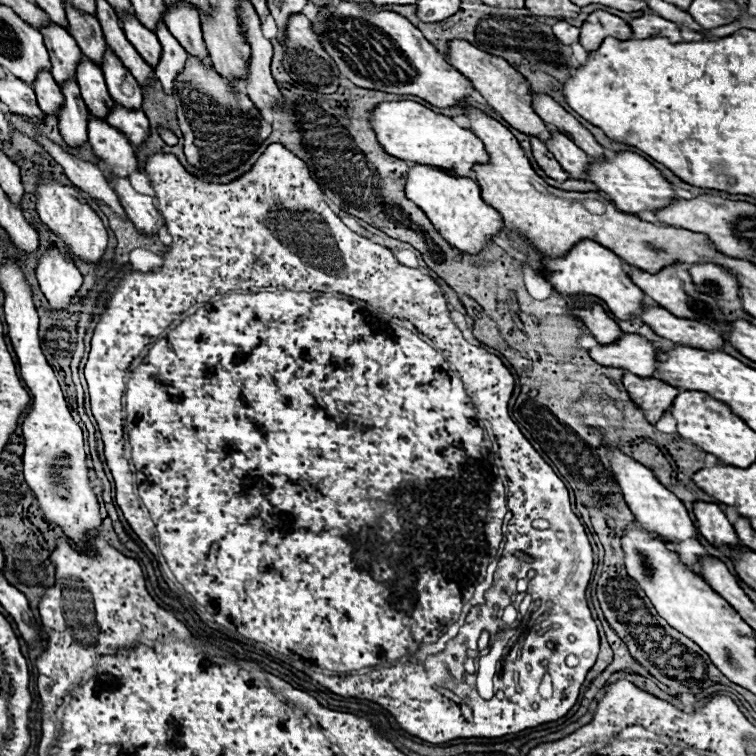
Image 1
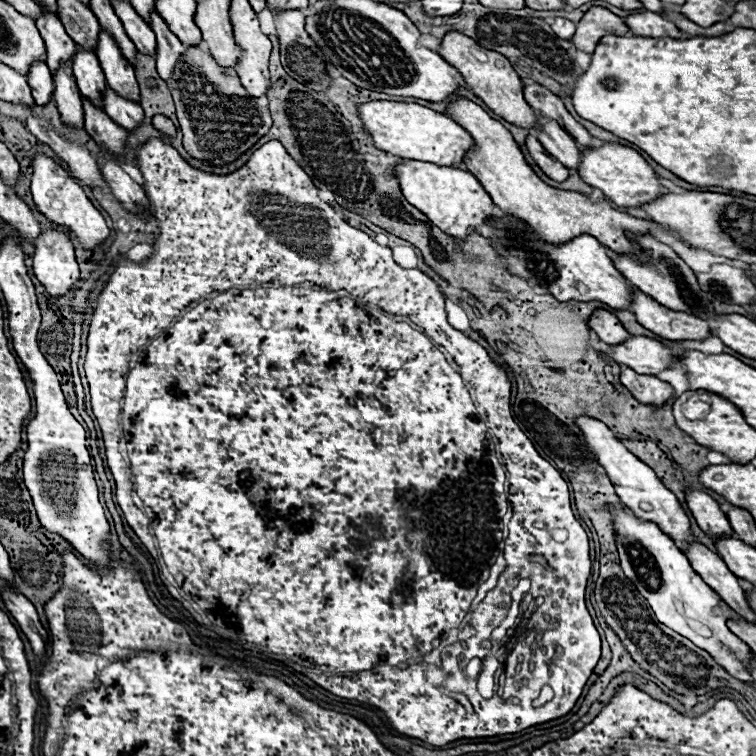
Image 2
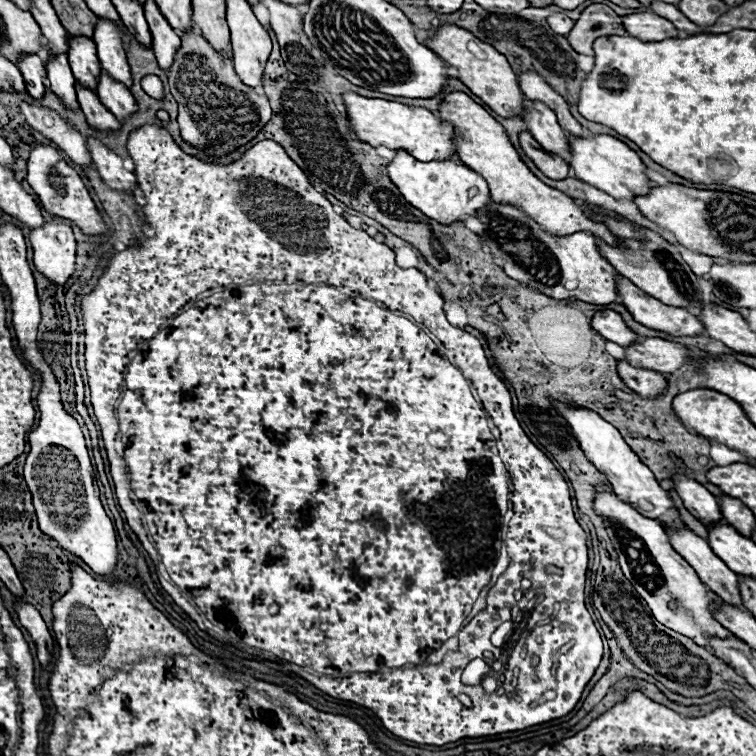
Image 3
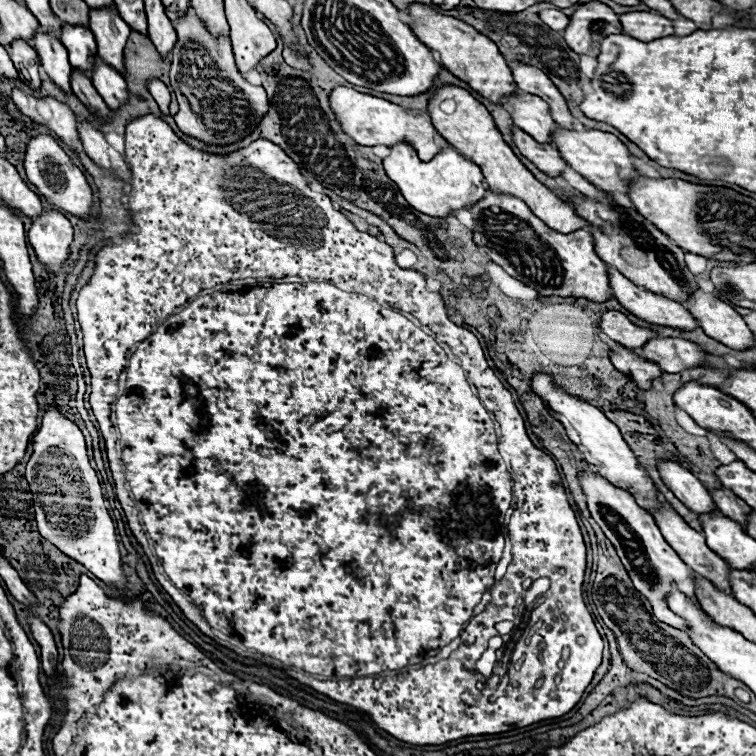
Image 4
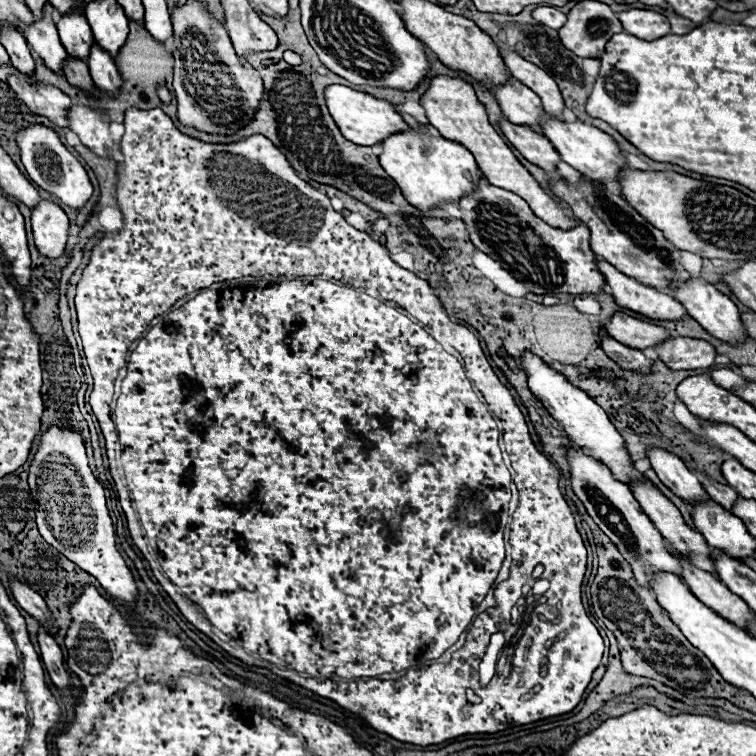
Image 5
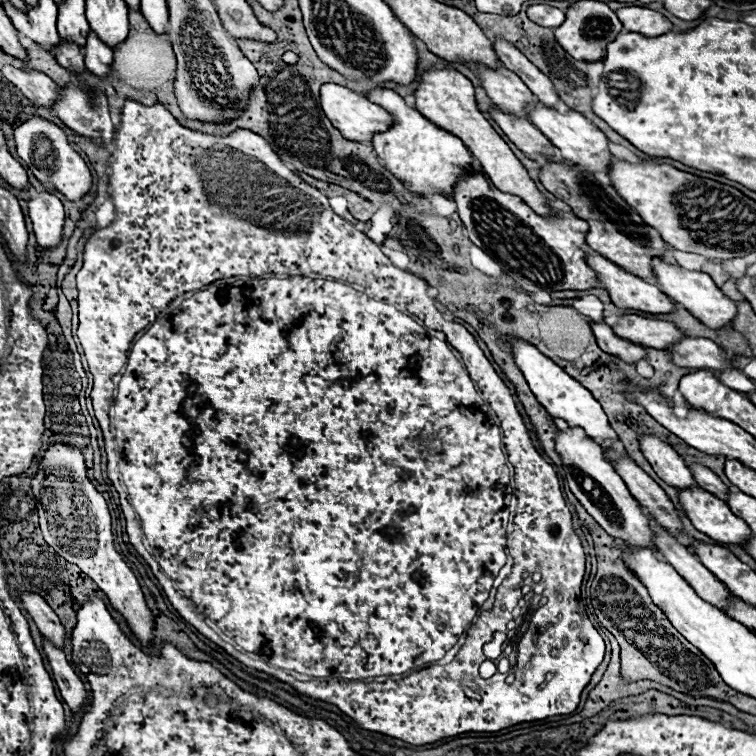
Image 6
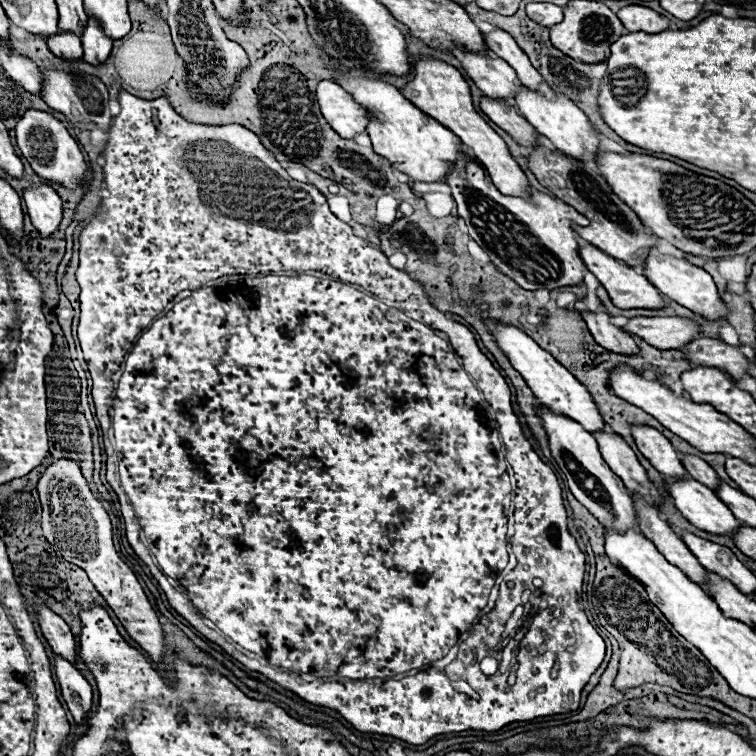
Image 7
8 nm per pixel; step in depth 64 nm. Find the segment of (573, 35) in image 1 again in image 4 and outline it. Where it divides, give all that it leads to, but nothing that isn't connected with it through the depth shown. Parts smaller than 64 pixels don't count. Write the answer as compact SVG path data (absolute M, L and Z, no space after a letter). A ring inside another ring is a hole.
M554 8L554 10L542 10L538 16L544 20L544 24L548 24L556 32L562 32L568 26L568 16L562 14L558 8Z

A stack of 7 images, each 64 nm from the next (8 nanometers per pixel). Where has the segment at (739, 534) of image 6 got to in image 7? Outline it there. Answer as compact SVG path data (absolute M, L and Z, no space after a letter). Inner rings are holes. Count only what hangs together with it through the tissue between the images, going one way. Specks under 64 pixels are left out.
M664 478L664 488L674 498L676 508L686 520L690 520L700 530L710 534L728 534L732 536L740 522L734 514L722 504L714 490L704 488L698 480L668 480Z

